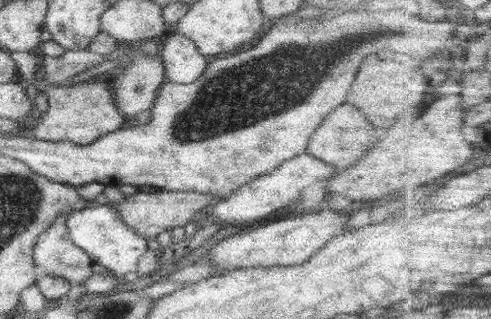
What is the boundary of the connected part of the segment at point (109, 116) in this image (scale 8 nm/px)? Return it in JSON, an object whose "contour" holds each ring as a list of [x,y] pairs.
{"contour":[[[109,78],[95,79],[73,86],[53,86],[41,82],[37,91],[47,94],[49,103],[47,111],[43,112],[38,118],[36,125],[31,127],[33,137],[37,139],[52,142],[70,141],[73,145],[89,145],[89,143],[93,143],[99,137],[126,126],[123,121],[123,115],[116,107],[112,93],[113,87]]]}

